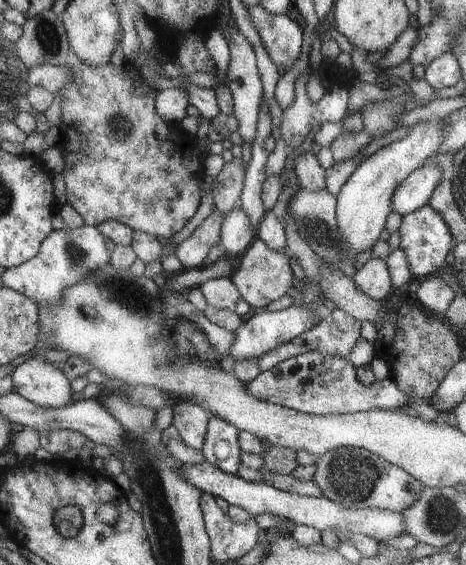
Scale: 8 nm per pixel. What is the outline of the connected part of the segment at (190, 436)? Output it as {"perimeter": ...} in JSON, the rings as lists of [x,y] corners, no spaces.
{"perimeter":[[[180,402],[174,408],[174,427],[182,441],[192,449],[202,450],[208,431],[208,412],[192,411],[188,403]]]}

